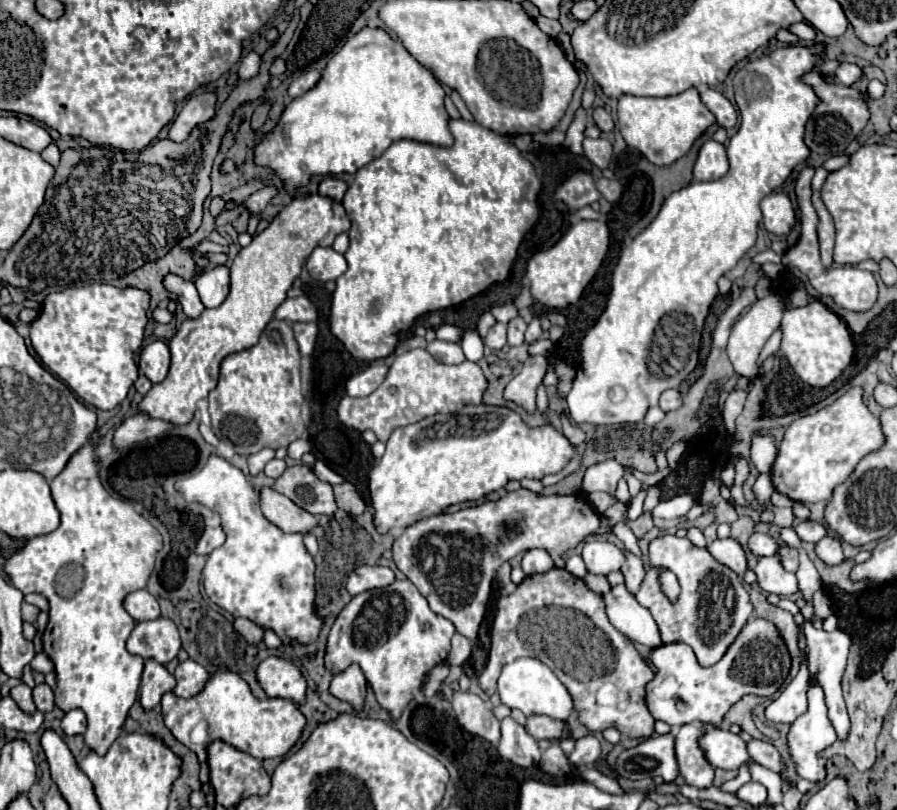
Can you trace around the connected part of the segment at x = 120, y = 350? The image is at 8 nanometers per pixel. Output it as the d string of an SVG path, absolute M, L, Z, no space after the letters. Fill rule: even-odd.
M106 283L68 287L48 293L40 315L30 325L32 347L46 369L64 381L86 405L102 411L112 411L128 397L130 387L138 379L138 365L134 361L134 355L142 347L144 329L148 323L148 301L150 295L146 291L134 287L116 289L114 285Z

